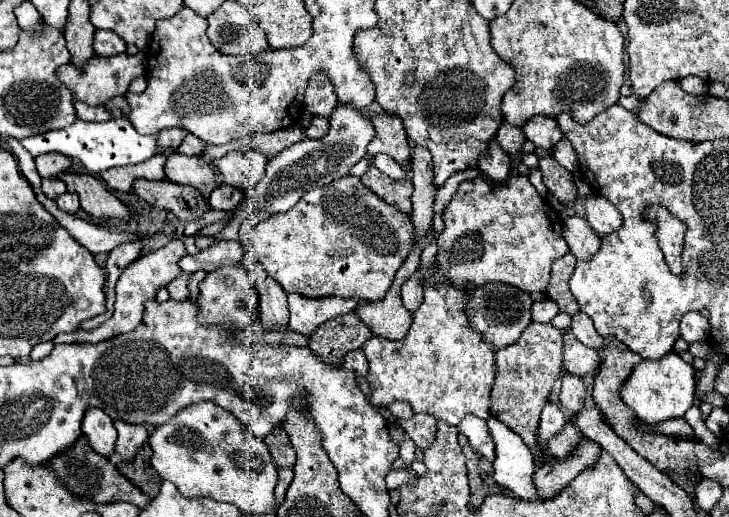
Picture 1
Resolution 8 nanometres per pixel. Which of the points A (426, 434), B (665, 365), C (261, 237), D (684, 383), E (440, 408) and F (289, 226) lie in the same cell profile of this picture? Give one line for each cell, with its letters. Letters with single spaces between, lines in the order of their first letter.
A
B D
C F
E

